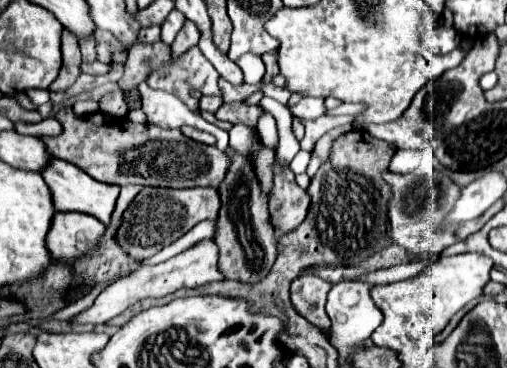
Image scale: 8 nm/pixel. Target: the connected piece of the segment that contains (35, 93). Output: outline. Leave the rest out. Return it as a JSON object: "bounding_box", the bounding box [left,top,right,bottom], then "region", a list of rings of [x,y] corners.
{"bounding_box":[25,88,49,106],"region":[[[31,88],[25,92],[29,96],[29,100],[35,104],[35,106],[41,106],[45,102],[49,102],[49,90],[45,88]]]}

